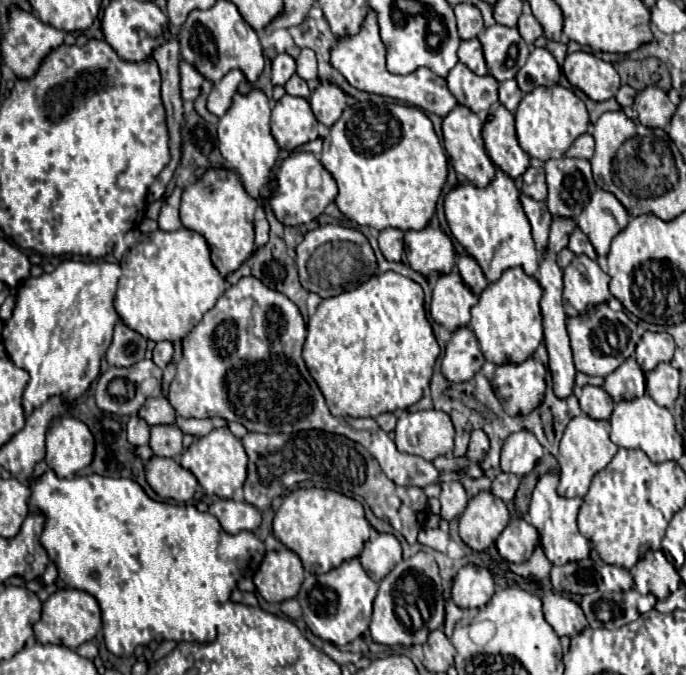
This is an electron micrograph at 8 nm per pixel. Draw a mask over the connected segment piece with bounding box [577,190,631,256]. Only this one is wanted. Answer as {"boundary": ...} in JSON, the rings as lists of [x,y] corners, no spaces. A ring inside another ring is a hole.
{"boundary":[[[597,190],[585,208],[577,218],[577,226],[593,244],[595,254],[607,256],[613,236],[629,224],[631,216],[623,208],[623,204],[619,204],[619,200],[611,196],[611,192],[603,190]]]}

